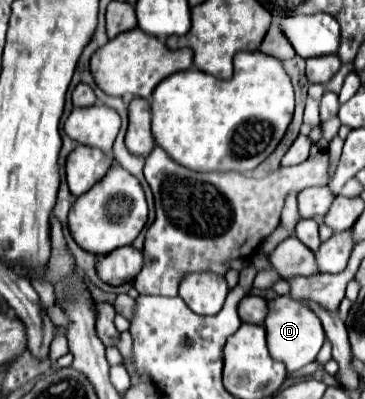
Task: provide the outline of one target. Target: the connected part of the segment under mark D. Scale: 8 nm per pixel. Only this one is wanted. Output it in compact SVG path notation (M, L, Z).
M282 295L268 301L268 317L264 319L264 329L266 329L266 343L270 355L276 361L282 361L288 373L298 371L304 365L312 363L326 339L322 323L316 317L316 313L310 307L306 307L302 301L292 299L290 295Z

